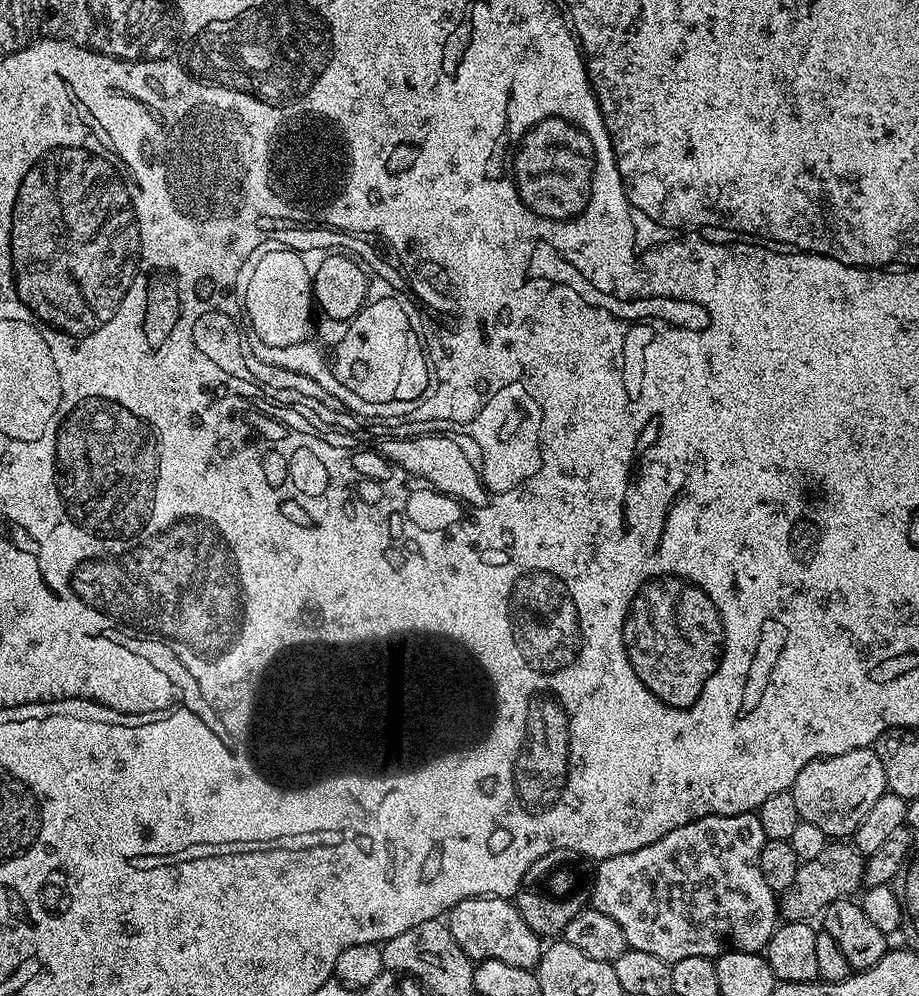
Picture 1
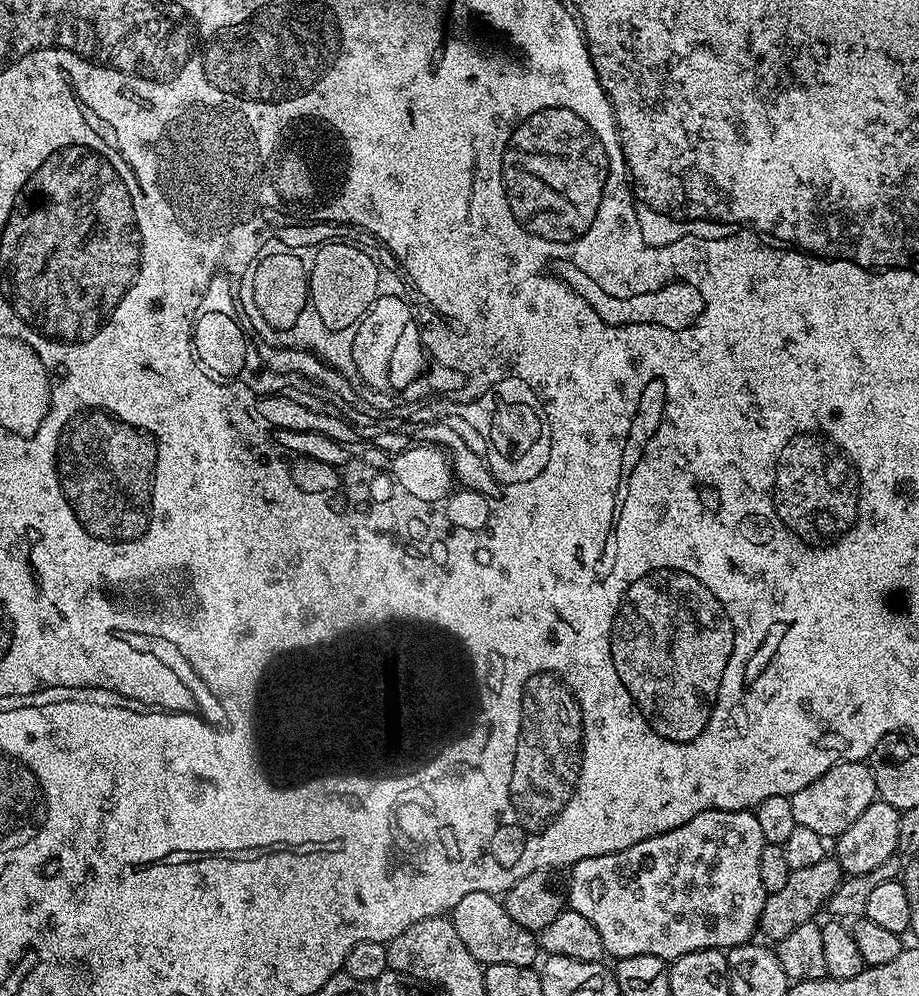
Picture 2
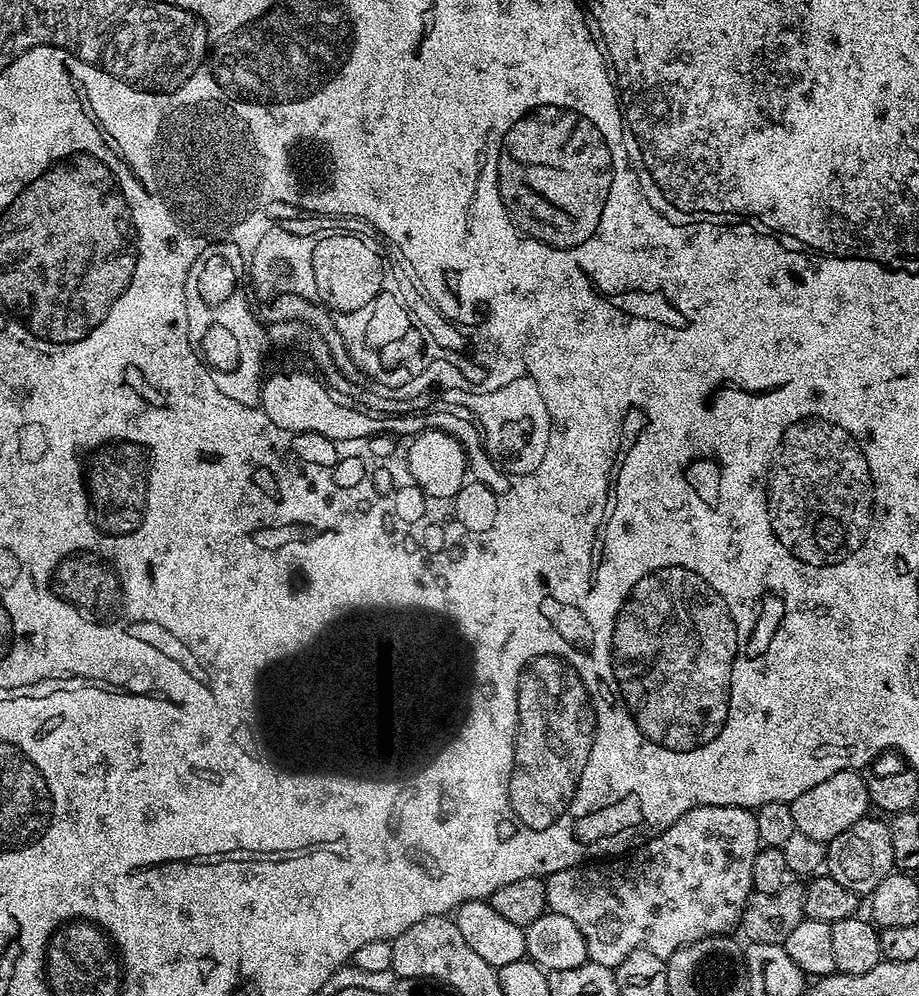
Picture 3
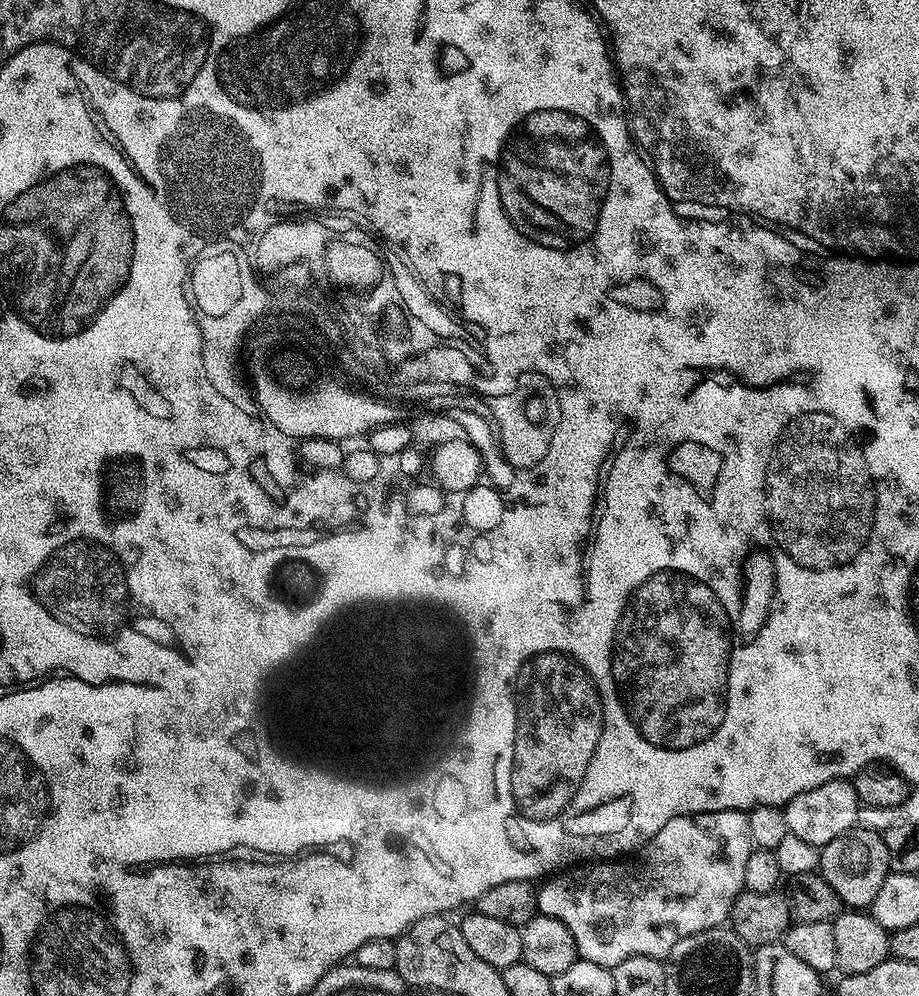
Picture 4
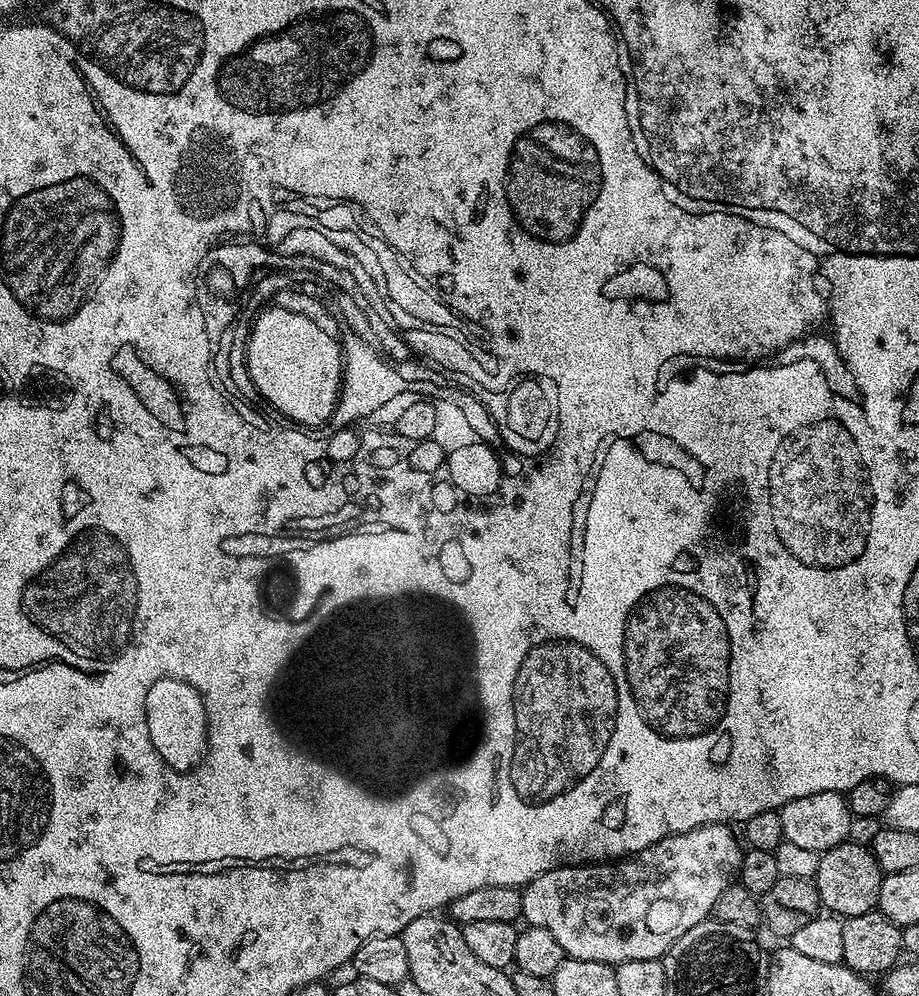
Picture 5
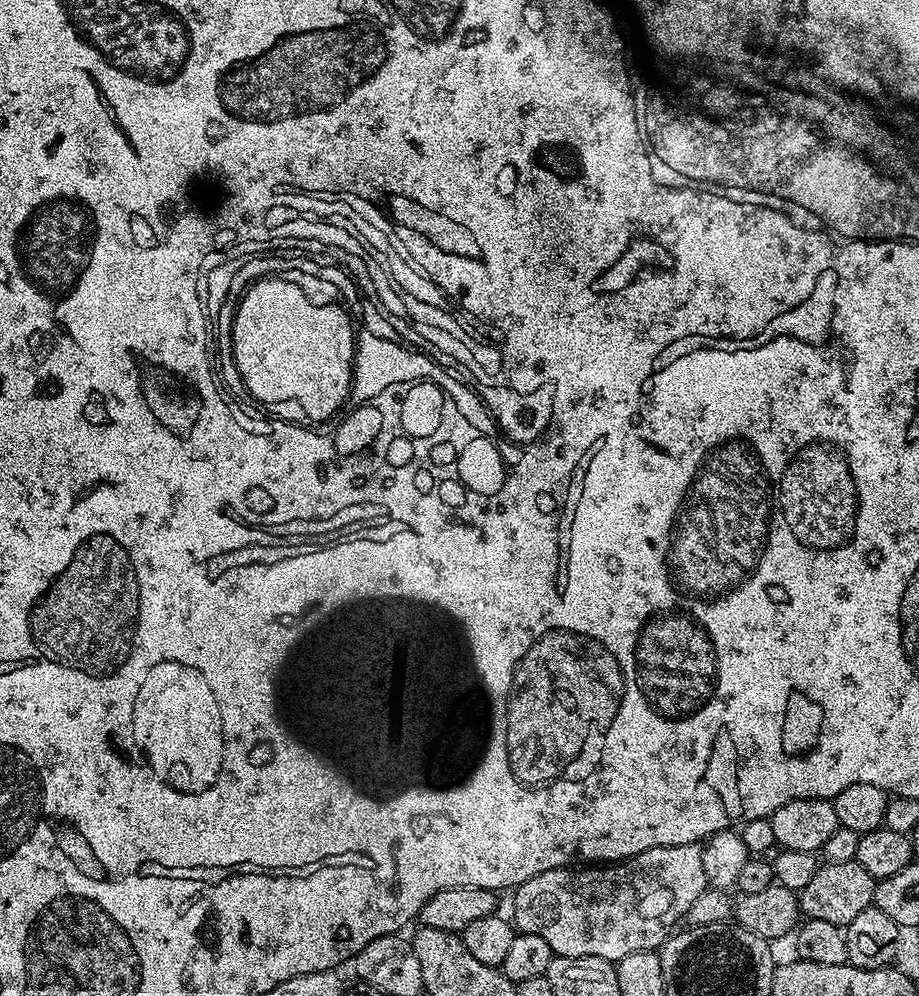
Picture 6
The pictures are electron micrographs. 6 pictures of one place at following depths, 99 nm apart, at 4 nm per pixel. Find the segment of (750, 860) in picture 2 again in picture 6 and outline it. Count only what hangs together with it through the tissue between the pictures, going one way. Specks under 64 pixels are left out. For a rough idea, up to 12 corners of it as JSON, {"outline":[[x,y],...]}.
{"outline":[[700,844],[516,885],[555,955],[657,951],[709,882]]}

